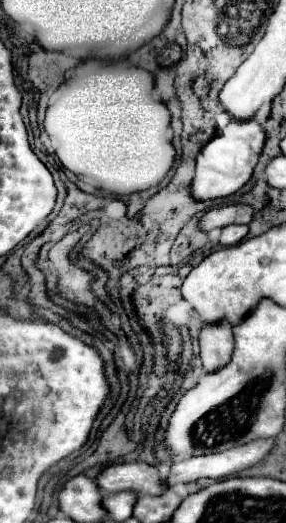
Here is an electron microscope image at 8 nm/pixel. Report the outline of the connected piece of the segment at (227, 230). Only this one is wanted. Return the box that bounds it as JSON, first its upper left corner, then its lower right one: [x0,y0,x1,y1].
[219,225,249,245]

